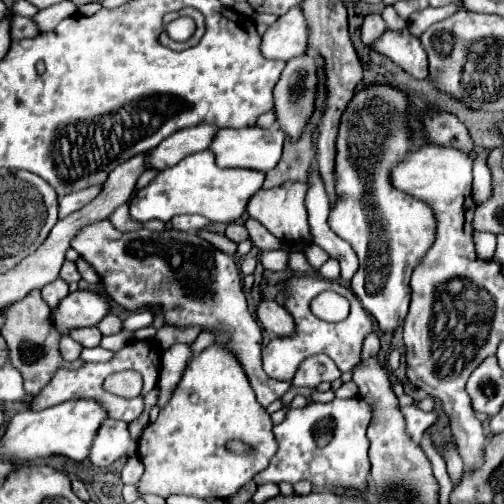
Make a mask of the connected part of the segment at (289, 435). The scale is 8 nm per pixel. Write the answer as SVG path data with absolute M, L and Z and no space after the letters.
M334 398L328 404L310 402L304 408L290 410L286 420L274 426L278 452L270 466L254 476L256 484L310 480L314 486L352 486L366 488L370 474L366 428L372 418L370 406L360 398Z

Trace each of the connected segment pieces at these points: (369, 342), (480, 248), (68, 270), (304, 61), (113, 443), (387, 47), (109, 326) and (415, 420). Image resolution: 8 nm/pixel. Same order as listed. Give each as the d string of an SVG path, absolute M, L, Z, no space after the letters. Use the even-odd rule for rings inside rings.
M372 332L372 336L368 336L364 340L364 350L362 350L362 362L368 362L370 358L374 358L380 350L380 340L378 340L378 334Z
M474 231L473 240L477 256L482 260L491 260L497 244L496 235Z
M64 262L62 270L60 270L60 278L68 284L76 284L80 280L80 274L76 270L76 264L74 262Z
M310 54L290 60L274 88L274 102L280 128L298 140L314 110L316 66Z
M108 418L96 434L88 460L98 468L108 468L112 462L130 456L136 456L136 442L130 438L128 424Z
M408 28L394 32L386 30L376 42L370 46L376 48L378 54L390 58L394 64L398 64L404 72L412 74L414 78L426 78L428 76L428 60L426 52L416 36L410 34Z
M108 314L108 316L104 316L104 320L100 320L98 328L102 334L118 334L122 330L122 320L114 314Z
M416 404L402 408L402 414L404 414L404 418L406 418L406 432L408 432L416 442L420 442L424 430L426 430L428 426L432 426L432 424L436 422L436 418L438 418L438 414L436 414L434 410L432 410L432 412L424 412L424 410L420 410Z

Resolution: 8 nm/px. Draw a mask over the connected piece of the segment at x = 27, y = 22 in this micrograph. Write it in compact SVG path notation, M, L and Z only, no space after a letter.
M14 16L14 20L10 22L10 38L12 40L24 40L24 38L34 38L36 26L32 18L24 18L24 16Z

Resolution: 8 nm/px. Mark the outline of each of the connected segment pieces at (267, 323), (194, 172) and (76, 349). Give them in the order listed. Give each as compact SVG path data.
M260 300L256 306L256 318L272 336L290 336L294 332L292 316L276 300Z
M198 152L180 164L162 170L146 188L138 190L130 200L130 218L136 222L162 220L168 222L178 214L200 214L210 222L236 222L246 212L248 200L262 188L264 172L246 168L220 168L214 152Z
M64 336L62 340L60 340L60 350L62 350L62 356L64 356L64 360L76 360L78 356L80 356L80 352L82 352L82 346L76 342L76 340L72 340L70 336Z

